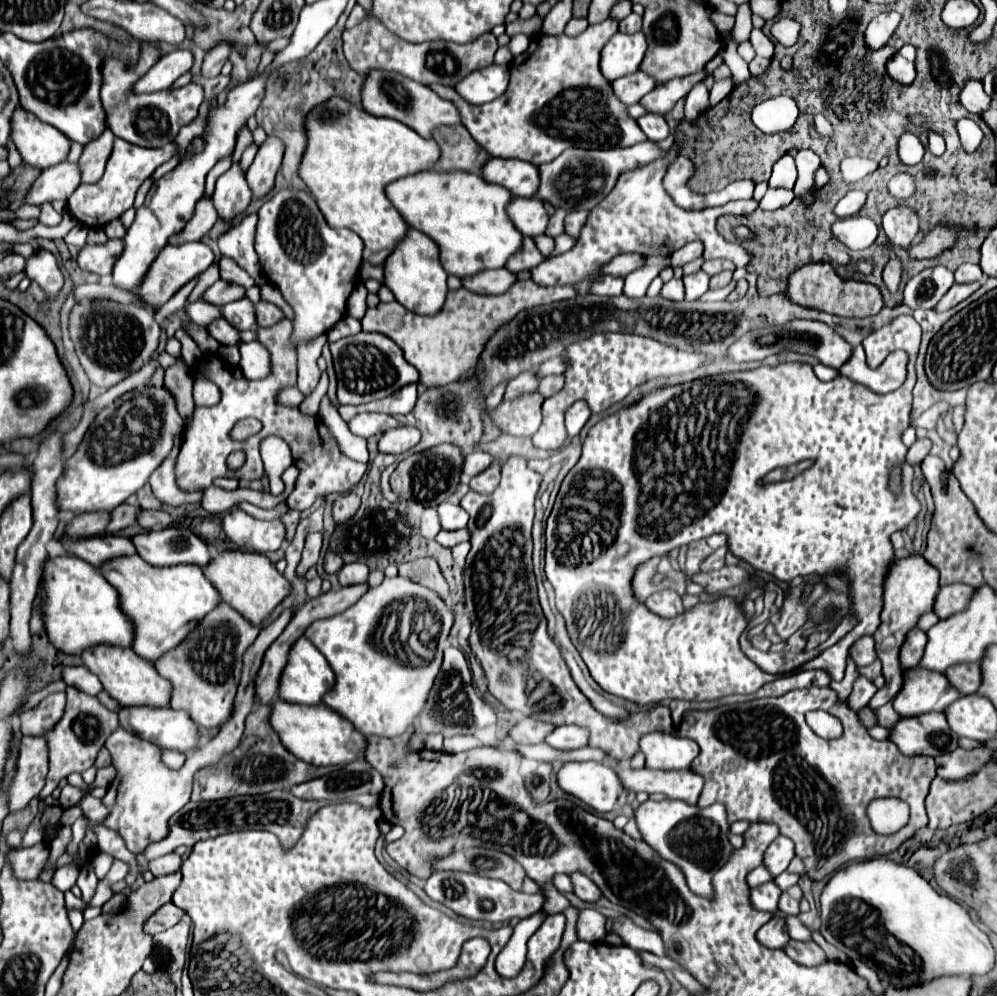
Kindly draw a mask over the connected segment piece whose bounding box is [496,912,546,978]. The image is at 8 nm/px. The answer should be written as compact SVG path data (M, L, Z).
M536 912L514 926L514 932L504 946L504 950L496 958L496 970L504 978L514 978L522 970L526 962L526 942L538 930L540 922L544 922L544 912Z

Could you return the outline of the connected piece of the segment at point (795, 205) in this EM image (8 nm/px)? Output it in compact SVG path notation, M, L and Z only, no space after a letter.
M834 190L834 196L830 198L818 198L818 204L812 208L804 208L798 200L794 200L790 206L770 212L770 218L762 220L762 214L754 214L750 218L736 218L736 216L724 216L722 228L718 232L730 240L730 228L734 226L754 226L754 242L748 242L752 248L752 262L746 266L748 272L758 274L758 294L760 296L772 296L782 294L788 286L788 276L810 262L832 262L830 250L838 244L838 240L832 236L830 226L834 224L834 206L840 200L840 192Z

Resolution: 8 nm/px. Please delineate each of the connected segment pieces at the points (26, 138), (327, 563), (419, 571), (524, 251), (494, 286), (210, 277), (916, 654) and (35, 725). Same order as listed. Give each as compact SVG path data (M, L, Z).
M22 108L12 114L12 142L22 160L40 170L64 162L70 152L70 140L60 130L40 122Z
M328 552L326 554L326 558L324 558L324 570L328 572L328 574L336 574L340 568L342 568L342 558L338 556L338 554L334 554L334 552Z
M420 558L420 560L400 564L398 574L404 578L410 578L416 584L422 584L434 590L442 600L448 598L448 584L440 572L440 566L432 558Z
M524 238L524 246L520 248L520 254L514 254L510 260L508 260L508 270L512 272L520 272L520 270L530 270L534 266L538 266L540 262L544 262L544 256L538 252L536 244L532 238Z
M484 270L484 274L474 274L472 278L462 278L462 286L474 294L502 294L516 282L512 272L504 270Z
M218 262L212 263L207 270L200 274L195 288L188 297L188 302L195 302L199 300L204 291L219 279Z
M916 626L908 632L908 638L904 640L904 646L900 648L900 666L904 670L910 670L920 664L920 658L924 654L926 646L926 634Z
M64 692L50 694L36 708L20 714L20 722L22 722L20 732L24 736L46 736L48 730L52 730L52 726L56 726L56 722L62 718L64 706L66 706Z

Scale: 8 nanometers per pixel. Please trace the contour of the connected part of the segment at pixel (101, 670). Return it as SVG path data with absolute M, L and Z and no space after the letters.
M90 646L80 656L84 666L96 674L104 686L104 690L120 704L120 706L168 706L172 684L164 680L152 662L140 658L130 648L118 646Z

